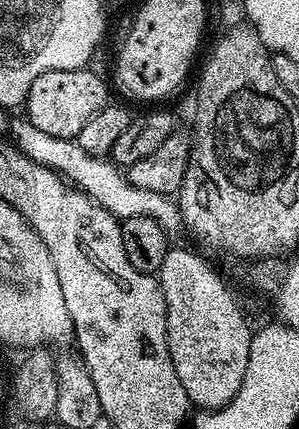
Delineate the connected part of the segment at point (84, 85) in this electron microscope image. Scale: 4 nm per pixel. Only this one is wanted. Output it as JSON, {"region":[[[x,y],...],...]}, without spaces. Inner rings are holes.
{"region":[[[92,68],[42,72],[42,76],[38,76],[34,84],[30,84],[26,118],[34,124],[34,128],[39,128],[49,136],[75,139],[76,134],[82,132],[86,120],[90,120],[94,112],[109,105],[109,102],[108,86],[92,71]]]}

